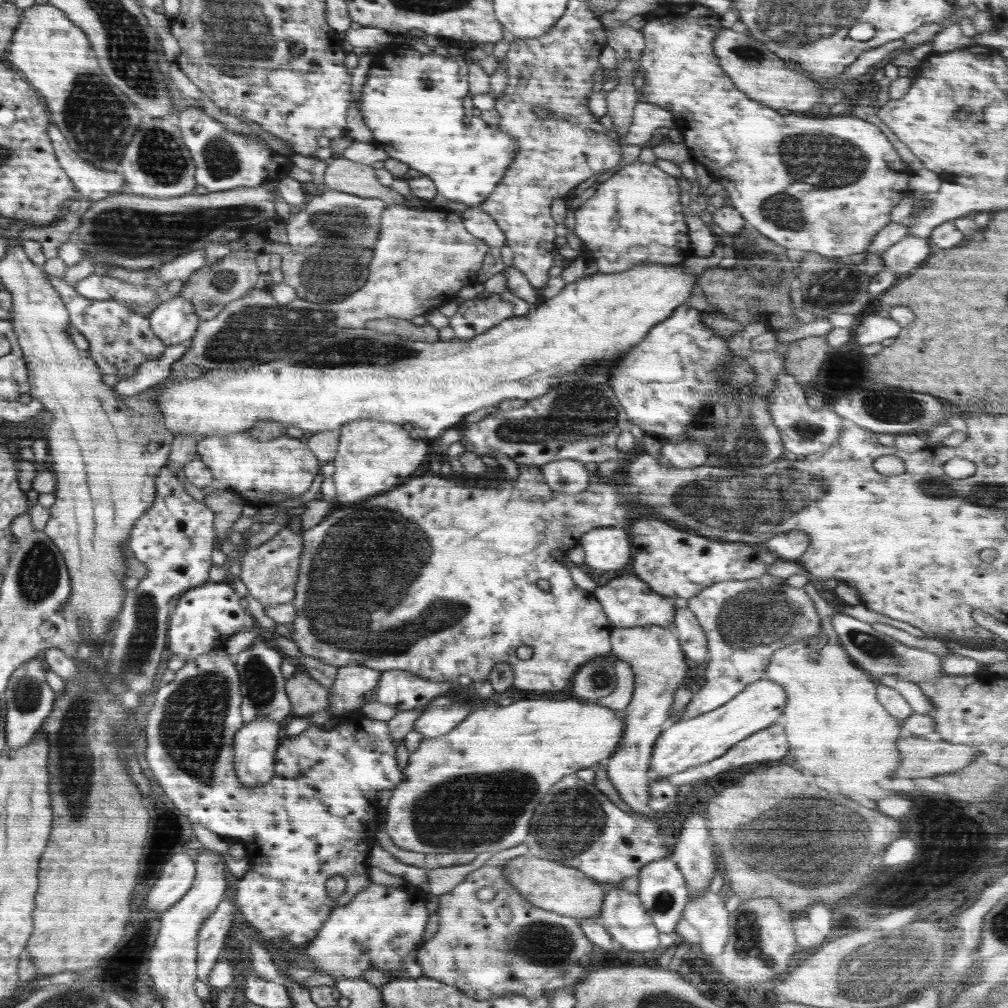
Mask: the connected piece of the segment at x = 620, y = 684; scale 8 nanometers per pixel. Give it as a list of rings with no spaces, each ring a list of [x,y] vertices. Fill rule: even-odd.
[[[615,659],[614,668],[617,676],[616,688],[607,697],[596,698],[591,702],[600,703],[617,711],[624,711],[632,700],[635,678],[627,662]]]

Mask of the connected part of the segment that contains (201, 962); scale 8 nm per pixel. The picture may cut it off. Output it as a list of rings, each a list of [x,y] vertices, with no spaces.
[[[234,897],[223,899],[198,929],[197,978],[208,986],[208,973],[222,952],[224,940],[237,911]]]

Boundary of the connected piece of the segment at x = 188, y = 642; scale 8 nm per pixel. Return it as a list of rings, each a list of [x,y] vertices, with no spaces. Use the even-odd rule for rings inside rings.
[[[225,582],[206,583],[180,594],[167,630],[167,655],[176,654],[187,661],[212,651],[214,647],[227,647],[228,639],[250,627],[258,626],[255,618],[240,605],[240,596]]]

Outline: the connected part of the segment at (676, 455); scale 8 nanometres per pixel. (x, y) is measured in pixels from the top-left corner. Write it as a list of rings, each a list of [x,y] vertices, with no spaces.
[[[688,440],[688,442],[668,442],[662,446],[661,455],[676,468],[696,468],[704,465],[706,448],[704,443]]]

